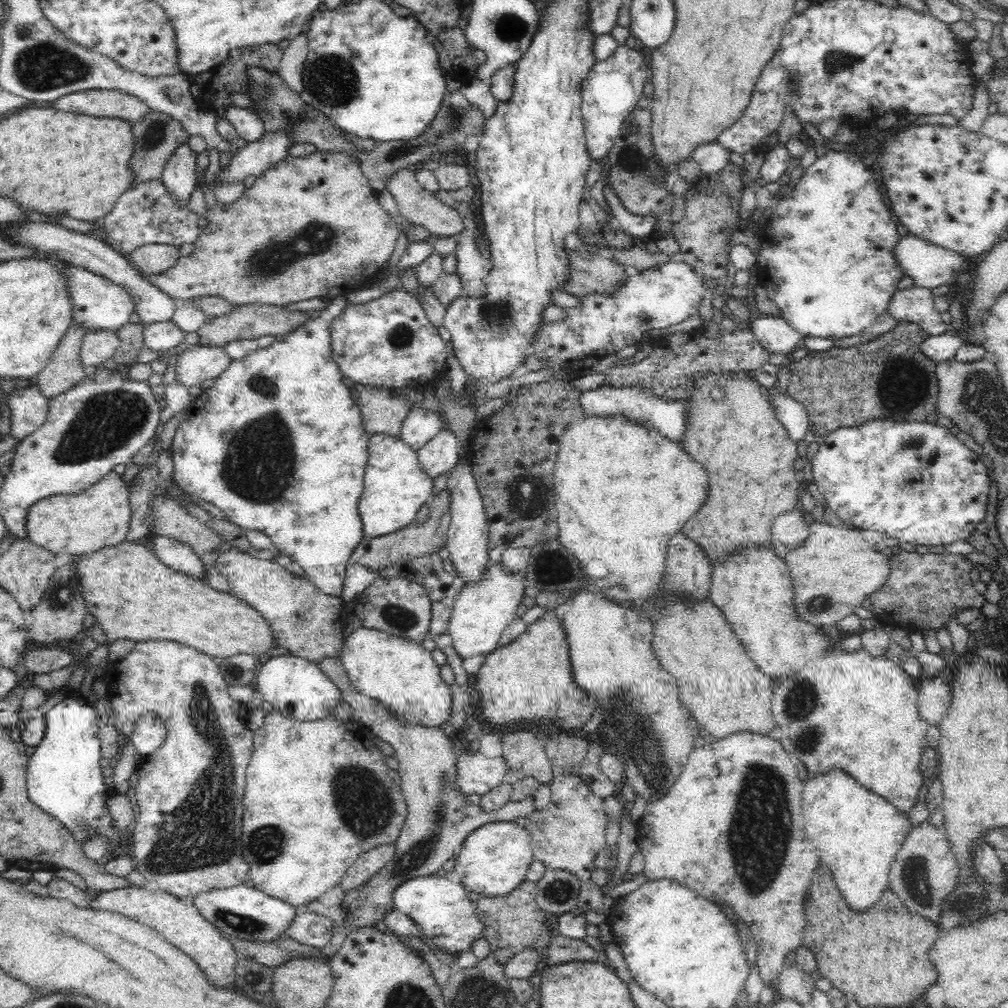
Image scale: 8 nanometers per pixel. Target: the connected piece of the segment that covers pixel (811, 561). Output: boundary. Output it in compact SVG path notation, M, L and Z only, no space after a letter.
M815 521L809 526L809 537L804 546L790 550L785 558L796 586L796 612L804 621L820 627L850 616L869 594L875 593L887 581L891 569L888 555L882 545L868 543L859 529Z

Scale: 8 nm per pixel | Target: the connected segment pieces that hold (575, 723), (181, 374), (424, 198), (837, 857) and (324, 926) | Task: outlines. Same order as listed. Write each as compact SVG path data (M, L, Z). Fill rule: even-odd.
M546 612L538 621L532 623L528 626L527 631L520 635L513 643L510 643L506 646L498 647L494 652L484 656L485 659L482 662L479 670L474 674L474 683L472 688L475 688L478 691L480 698L480 717L486 721L487 725L492 728L493 732L502 734L506 731L512 731L513 729L521 729L522 723L536 723L542 725L549 725L546 728L558 729L560 732L566 732L568 734L580 734L584 724L591 719L593 716L594 710L597 708L597 705L592 698L589 698L588 694L585 694L580 688L576 687L572 676L572 665L570 664L569 654L568 654L568 643L566 643L566 635L564 635L564 629L562 629L562 623L554 615L554 613Z
M195 346L177 357L175 380L189 389L208 378L219 377L232 360L218 346Z
M398 168L388 176L387 190L390 192L398 209L404 218L410 221L411 225L419 225L431 233L433 239L440 237L456 237L464 229L463 219L458 212L440 203L434 196L434 193L426 190L417 181L415 175L416 168Z
M840 769L814 778L809 776L803 786L806 832L820 852L822 862L832 870L838 890L854 912L872 908L889 888L891 864L911 830L911 823L892 803L866 790Z
M299 908L299 913L292 921L287 936L300 944L322 948L330 944L333 922L325 916Z

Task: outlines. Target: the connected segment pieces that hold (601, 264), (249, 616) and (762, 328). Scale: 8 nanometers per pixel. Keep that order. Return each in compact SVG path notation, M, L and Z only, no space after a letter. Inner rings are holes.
M569 251L572 274L563 292L586 297L592 293L613 297L628 278L624 266L611 257L595 251L588 260L576 251Z
M137 541L122 542L91 555L79 556L75 565L87 612L96 616L95 622L106 633L108 644L118 638L135 643L165 640L179 642L211 657L220 658L242 653L258 658L277 646L271 626L259 610L229 592L217 591L205 581L168 568L150 548Z
M761 315L752 321L751 331L768 356L780 353L788 357L804 339L781 316Z

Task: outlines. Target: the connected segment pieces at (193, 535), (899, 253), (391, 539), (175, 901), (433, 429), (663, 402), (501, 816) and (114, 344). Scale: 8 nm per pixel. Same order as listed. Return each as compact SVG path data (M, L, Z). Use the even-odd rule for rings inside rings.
M156 497L151 503L152 532L191 546L204 568L215 566L224 541L198 518L192 516L176 499Z
M912 234L902 236L892 253L903 276L910 277L913 286L926 290L956 280L966 260L958 252L932 245Z
M447 488L442 489L432 496L429 503L429 517L425 523L414 522L405 526L402 530L386 536L366 538L354 549L349 562L367 566L376 572L394 566L408 558L418 558L426 554L437 553L446 544L446 534L451 522L451 494Z
M129 884L124 888L103 891L91 896L89 906L94 910L118 912L153 928L164 940L183 950L206 974L215 986L231 986L235 978L235 966L239 961L230 938L224 935L207 918L204 918L194 903L187 904L175 895L163 890L150 890L144 886Z
M419 405L404 419L399 438L417 451L443 428L445 425L440 411L427 410Z
M609 382L597 386L595 389L587 389L580 395L580 404L588 417L615 417L620 415L630 419L632 423L638 423L648 429L652 429L660 437L680 442L686 430L686 406L689 400L684 398L664 398L647 386L614 386Z
M340 658L324 659L319 667L340 689L343 700L352 707L351 721L360 722L374 736L378 736L394 749L395 763L399 764L397 770L400 772L401 787L409 813L395 842L394 855L386 866L366 884L344 895L343 906L347 910L347 921L342 925L348 932L354 930L356 926L374 927L378 920L382 921L386 908L393 906L392 892L396 886L411 878L432 875L437 869L442 868L447 860L456 856L466 837L473 830L492 822L518 824L524 818L528 818L535 808L532 797L528 797L518 802L509 800L496 812L483 812L478 805L466 799L466 794L457 789L455 782L460 751L442 729L404 723L380 702L356 691L342 667Z
M90 330L84 336L82 342L82 352L80 352L83 366L102 365L104 360L116 353L116 350L122 346L120 336L116 330Z

